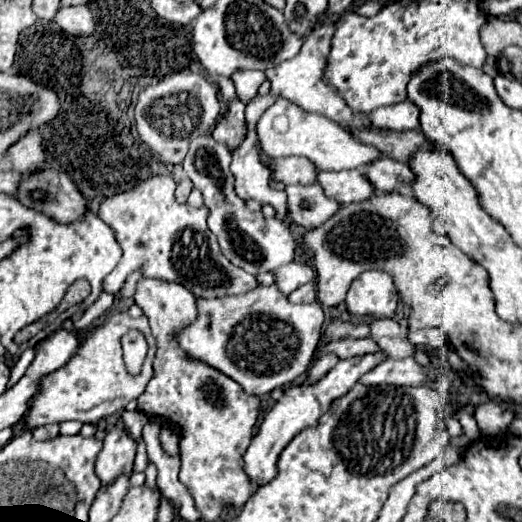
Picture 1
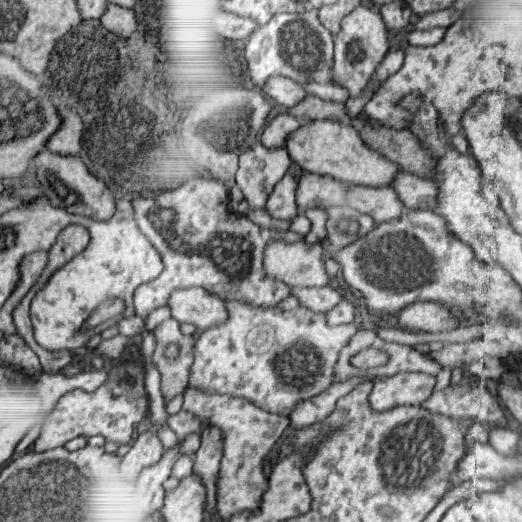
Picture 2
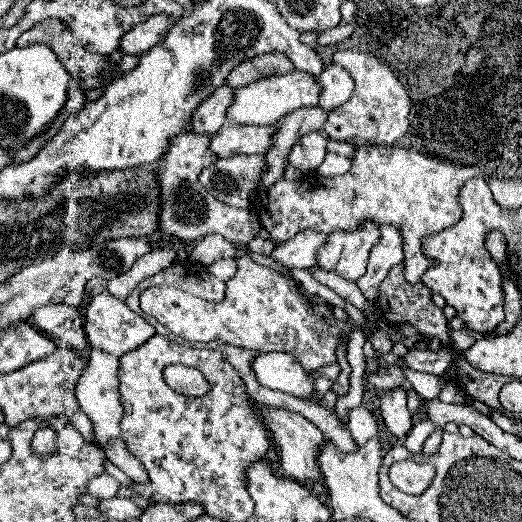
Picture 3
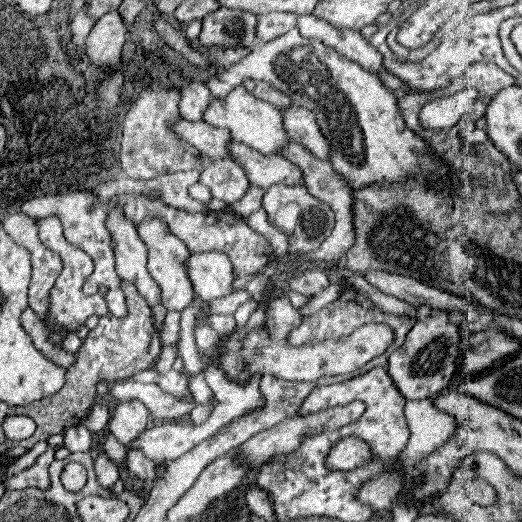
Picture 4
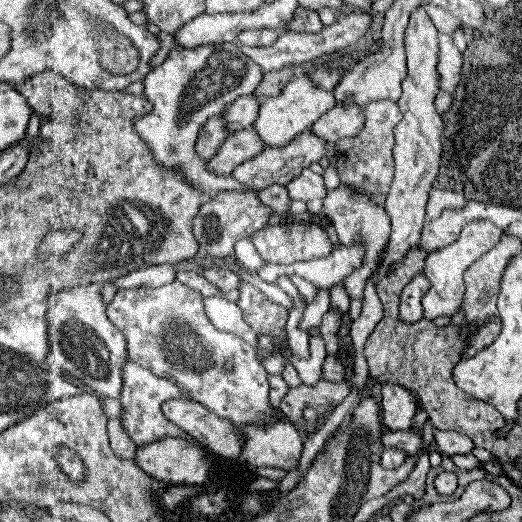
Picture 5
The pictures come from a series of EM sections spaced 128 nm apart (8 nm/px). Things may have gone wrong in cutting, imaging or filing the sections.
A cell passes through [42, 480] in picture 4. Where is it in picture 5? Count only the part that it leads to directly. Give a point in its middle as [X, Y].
[435, 520]

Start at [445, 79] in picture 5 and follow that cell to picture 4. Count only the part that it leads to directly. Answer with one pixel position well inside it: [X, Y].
[78, 25]

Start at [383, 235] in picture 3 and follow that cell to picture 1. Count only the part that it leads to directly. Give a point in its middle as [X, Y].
[217, 421]

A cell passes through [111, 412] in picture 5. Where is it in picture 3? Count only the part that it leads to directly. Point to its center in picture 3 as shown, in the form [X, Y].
[97, 395]

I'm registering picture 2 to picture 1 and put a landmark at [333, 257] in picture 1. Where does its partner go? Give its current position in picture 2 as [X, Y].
[378, 281]

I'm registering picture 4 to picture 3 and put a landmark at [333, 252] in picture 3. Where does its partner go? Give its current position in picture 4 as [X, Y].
[202, 282]

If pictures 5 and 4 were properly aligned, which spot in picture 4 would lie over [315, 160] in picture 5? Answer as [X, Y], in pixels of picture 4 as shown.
[206, 160]

